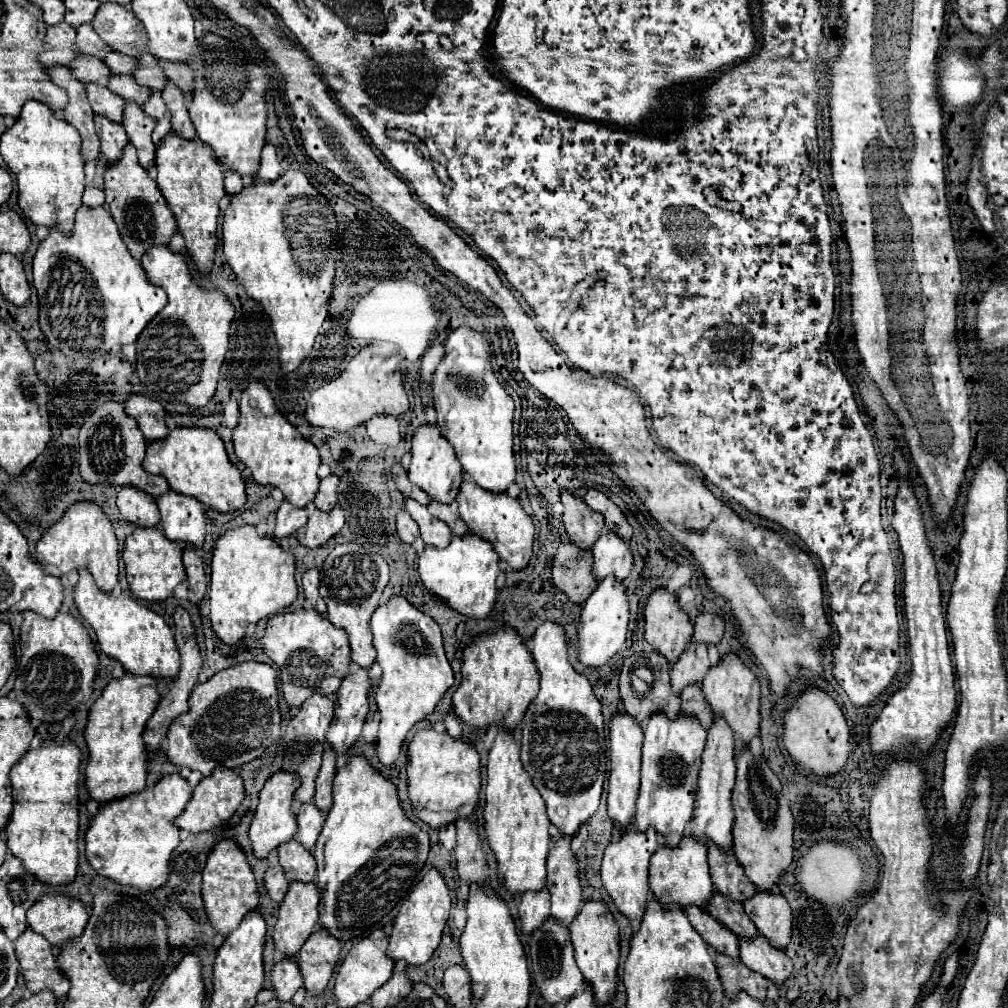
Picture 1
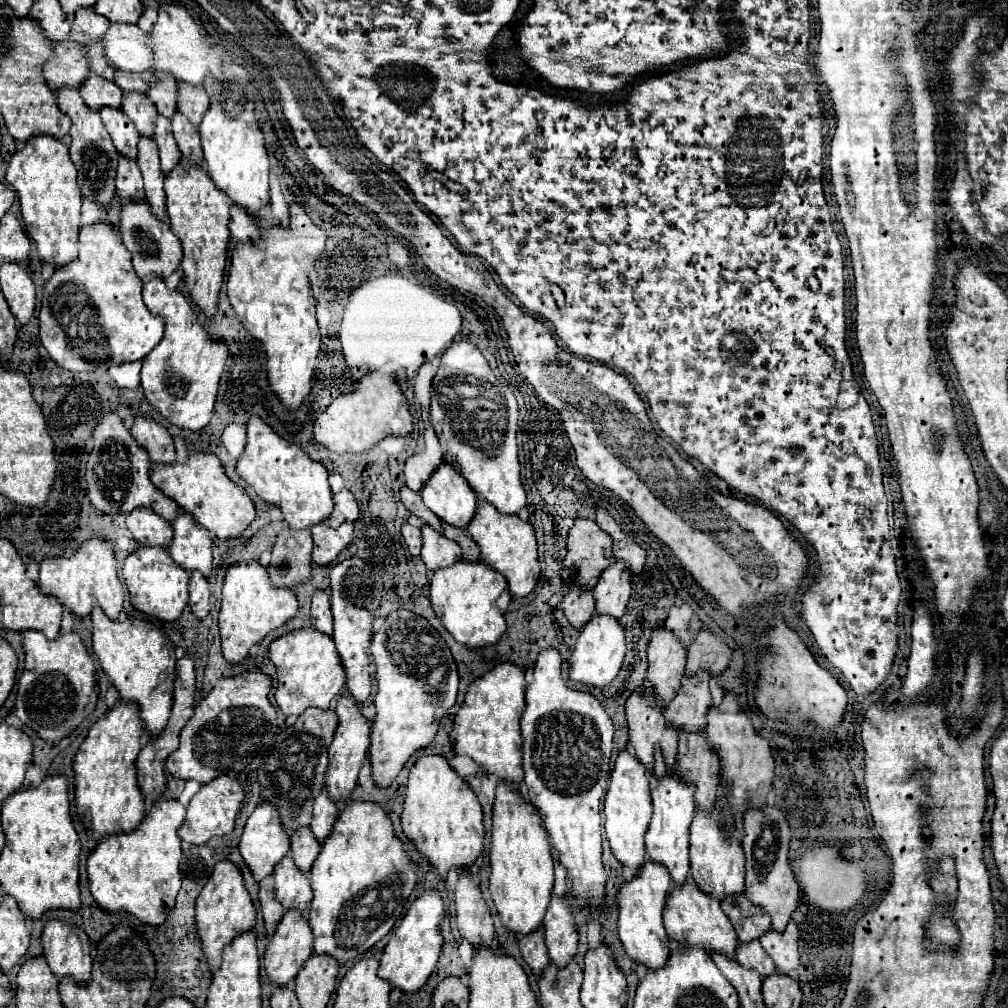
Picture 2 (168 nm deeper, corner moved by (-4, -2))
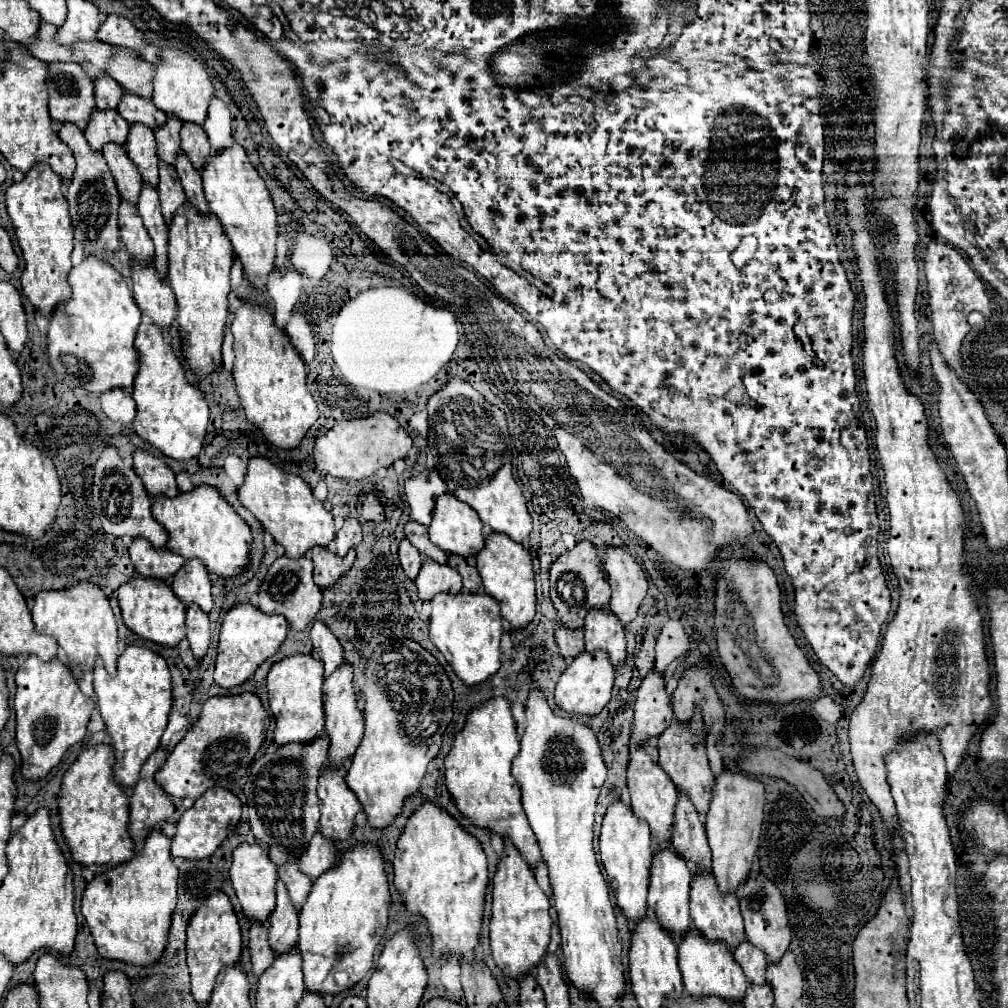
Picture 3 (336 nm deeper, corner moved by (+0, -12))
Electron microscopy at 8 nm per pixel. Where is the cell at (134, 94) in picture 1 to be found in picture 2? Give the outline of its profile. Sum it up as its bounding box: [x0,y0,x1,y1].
[121,92,157,136]

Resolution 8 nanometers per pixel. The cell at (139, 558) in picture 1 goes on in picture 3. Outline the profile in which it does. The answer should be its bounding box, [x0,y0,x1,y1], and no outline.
[119,576,185,648]

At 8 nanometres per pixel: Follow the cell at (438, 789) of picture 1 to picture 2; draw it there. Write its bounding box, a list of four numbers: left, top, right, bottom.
[401,754,483,878]

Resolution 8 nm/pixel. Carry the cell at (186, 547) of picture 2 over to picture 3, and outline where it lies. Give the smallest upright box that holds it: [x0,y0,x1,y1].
[173,560,211,614]

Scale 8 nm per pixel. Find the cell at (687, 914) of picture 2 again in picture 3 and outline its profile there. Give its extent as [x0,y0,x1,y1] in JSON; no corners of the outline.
[679,930,747,1002]

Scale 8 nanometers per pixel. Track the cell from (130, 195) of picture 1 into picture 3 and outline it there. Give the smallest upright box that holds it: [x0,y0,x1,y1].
[131,264,175,334]

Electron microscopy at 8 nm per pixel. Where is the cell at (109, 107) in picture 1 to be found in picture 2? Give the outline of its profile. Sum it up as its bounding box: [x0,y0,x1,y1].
[99,106,139,158]

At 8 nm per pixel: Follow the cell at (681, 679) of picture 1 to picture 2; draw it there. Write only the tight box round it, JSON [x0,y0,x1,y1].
[665,670,711,732]

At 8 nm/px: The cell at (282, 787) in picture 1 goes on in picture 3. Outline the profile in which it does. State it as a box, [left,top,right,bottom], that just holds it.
[229,842,277,924]

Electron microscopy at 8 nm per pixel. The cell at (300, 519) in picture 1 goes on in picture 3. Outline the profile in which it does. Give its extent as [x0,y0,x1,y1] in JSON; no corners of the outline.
[259,556,323,630]

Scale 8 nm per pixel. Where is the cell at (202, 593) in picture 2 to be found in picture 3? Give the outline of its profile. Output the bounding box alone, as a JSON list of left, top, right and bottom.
[187,606,209,660]

